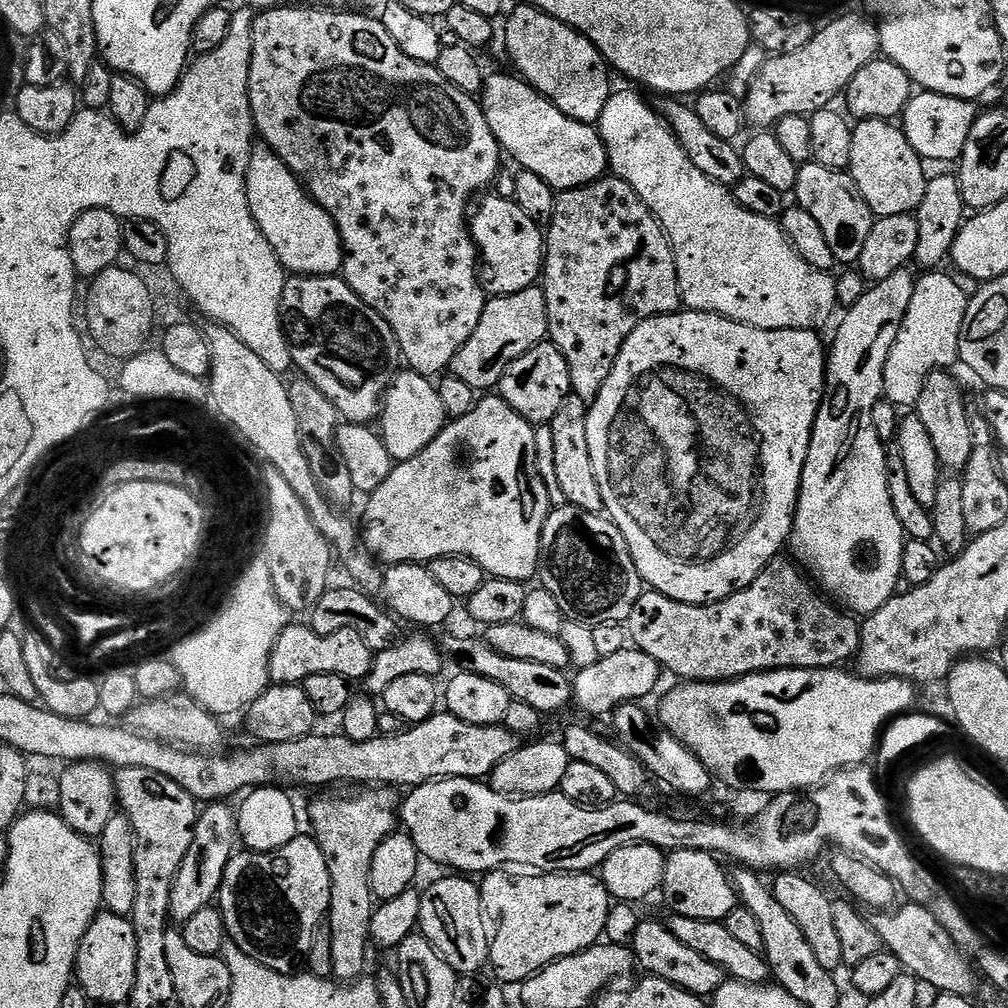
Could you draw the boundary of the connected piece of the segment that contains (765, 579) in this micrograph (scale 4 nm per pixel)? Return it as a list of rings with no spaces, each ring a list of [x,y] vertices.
[[[784,559],[772,560],[762,574],[750,582],[750,586],[713,604],[687,604],[666,598],[660,592],[641,591],[626,621],[628,636],[632,639],[629,641],[650,654],[650,658],[660,663],[661,669],[668,671],[669,668],[684,682],[736,680],[755,672],[775,672],[782,668],[834,668],[847,665],[844,663],[848,659],[849,663],[860,650],[857,617],[841,610],[835,603],[824,604],[825,597],[809,583],[805,573],[791,559]]]

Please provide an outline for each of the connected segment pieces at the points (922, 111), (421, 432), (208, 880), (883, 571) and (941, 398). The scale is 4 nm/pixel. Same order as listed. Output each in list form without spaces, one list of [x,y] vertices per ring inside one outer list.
[[[922,90],[915,93],[911,102],[904,108],[900,124],[907,140],[922,160],[955,163],[964,152],[973,122],[980,115],[980,110],[976,107],[978,106],[975,101]]]
[[[400,370],[393,375],[391,384],[384,391],[378,413],[378,431],[393,461],[409,460],[414,458],[414,454],[426,450],[426,446],[438,438],[448,421],[446,410],[442,410],[442,400],[438,398],[436,384],[429,377],[419,376],[411,370]]]
[[[212,802],[208,808],[199,813],[194,826],[194,838],[190,842],[190,850],[186,850],[186,858],[182,858],[182,866],[178,866],[178,874],[170,890],[170,908],[168,915],[177,925],[198,914],[198,910],[213,907],[219,897],[222,878],[226,874],[226,866],[232,860],[238,848],[236,830],[236,812],[228,809],[224,802]]]
[[[908,268],[894,270],[890,278],[875,281],[852,308],[843,313],[844,321],[832,344],[830,340],[824,370],[824,403],[814,422],[810,450],[802,470],[796,516],[792,519],[790,549],[795,563],[837,605],[852,614],[871,614],[886,606],[886,602],[896,595],[896,587],[902,579],[900,571],[906,537],[898,514],[894,514],[894,502],[890,502],[888,454],[885,441],[880,440],[874,430],[872,411],[884,394],[884,371],[886,358],[890,358],[890,346],[894,346],[902,318],[906,318],[906,310],[910,310],[910,298],[914,298],[917,277],[910,273]]]
[[[948,370],[931,372],[926,378],[926,386],[922,386],[922,398],[918,398],[914,412],[919,416],[922,426],[926,426],[930,442],[934,442],[941,469],[960,474],[963,473],[966,462],[970,462],[974,438],[970,411],[968,412],[967,406],[964,405],[964,392],[952,375]]]

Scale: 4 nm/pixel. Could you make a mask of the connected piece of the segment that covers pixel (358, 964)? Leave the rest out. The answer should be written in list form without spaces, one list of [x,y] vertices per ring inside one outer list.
[[[372,786],[367,790],[356,790],[353,796],[324,796],[328,794],[320,794],[316,801],[308,808],[308,820],[312,823],[310,835],[313,840],[318,842],[318,846],[322,850],[322,854],[326,858],[326,870],[330,870],[330,906],[328,907],[327,922],[330,924],[331,933],[331,957],[333,959],[332,975],[340,982],[356,982],[361,979],[360,976],[364,972],[364,955],[370,949],[370,918],[372,917],[372,909],[374,907],[374,897],[372,895],[372,887],[370,886],[370,862],[374,862],[374,850],[378,850],[378,846],[386,839],[387,836],[392,835],[398,828],[398,796],[391,787],[388,786]]]

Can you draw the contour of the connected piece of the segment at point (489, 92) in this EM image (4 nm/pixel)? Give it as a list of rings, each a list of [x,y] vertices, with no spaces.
[[[489,75],[482,89],[484,117],[501,149],[530,174],[538,174],[557,193],[582,188],[601,179],[609,171],[608,151],[599,131],[558,110],[525,80],[512,76]]]

